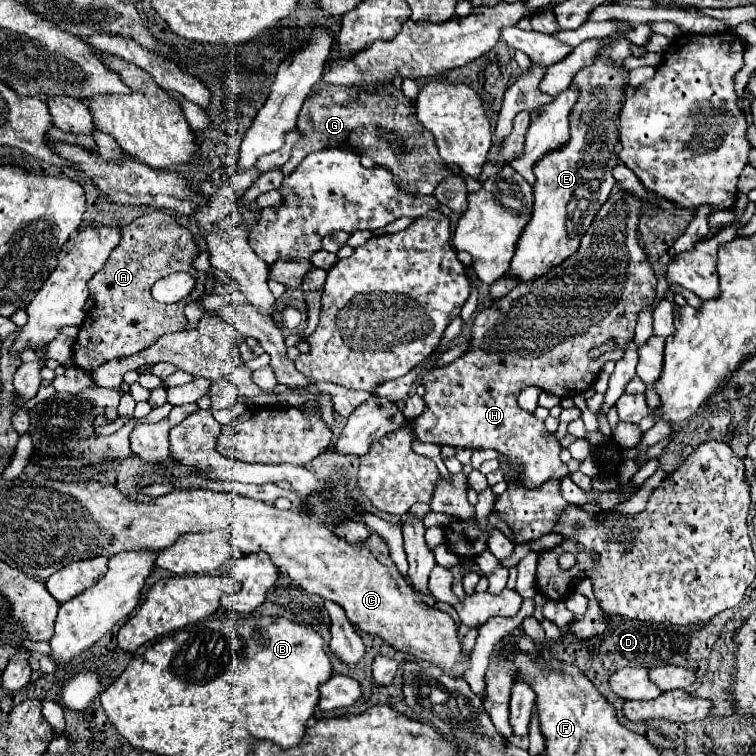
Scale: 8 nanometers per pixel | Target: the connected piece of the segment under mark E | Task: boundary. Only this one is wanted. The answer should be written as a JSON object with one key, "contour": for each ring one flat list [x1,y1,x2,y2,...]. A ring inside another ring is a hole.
{"contour":[[617,32,615,42,599,52,593,66,577,72,571,84,577,86,581,92,577,104,569,114,569,144,565,144,561,152,545,156,545,160,539,160,533,168,533,174,537,178,533,186,533,214,517,240,515,256,507,272,507,276,517,278,519,282,529,284,573,256,583,234,587,232,599,208,605,204,615,186,615,178,611,172,617,164,617,116,625,98,623,84,627,76,627,72,619,66,627,56,631,56,631,42,621,38,621,34,623,32]]}

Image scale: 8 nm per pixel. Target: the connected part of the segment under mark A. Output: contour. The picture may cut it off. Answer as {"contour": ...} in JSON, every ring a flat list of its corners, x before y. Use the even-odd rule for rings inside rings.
{"contour":[[151,210,149,214,133,220,133,224,125,226,121,232,121,244,111,252,107,264,89,280,89,294,95,296,95,306,87,312,73,344,73,362,85,372,93,372,113,358,137,354,149,348,163,334,179,332,183,324,187,324,183,308,205,292,205,272,191,266,191,262,199,256,195,236,189,228,181,226,173,214,165,210],[173,272,191,274,195,278,193,292,175,304,155,302,151,296,153,282]]}

